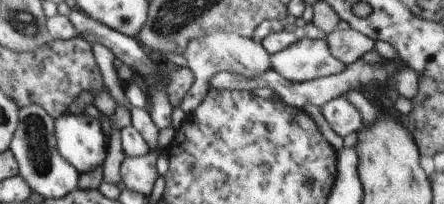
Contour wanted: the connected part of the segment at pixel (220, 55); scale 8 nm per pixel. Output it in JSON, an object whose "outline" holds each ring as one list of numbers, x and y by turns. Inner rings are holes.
{"outline":[[217,30,196,38,190,42,184,54,181,54,186,60,186,66,193,73,193,84,190,85,188,92,182,98,179,108,184,114,190,114,192,110,200,106,200,102,206,96,208,88,208,80,218,73,232,73,246,78,254,78,264,74,270,69,270,56,262,48,261,43,254,38,242,38,237,34,222,32]]}

